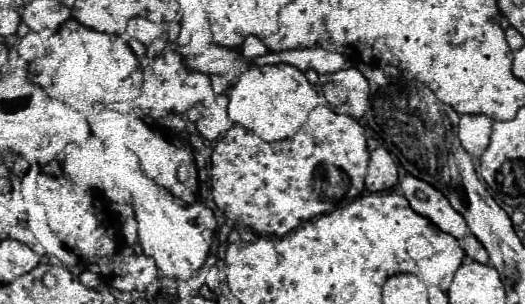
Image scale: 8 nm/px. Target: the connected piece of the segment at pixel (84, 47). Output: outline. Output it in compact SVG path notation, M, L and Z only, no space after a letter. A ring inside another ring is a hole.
M74 19L66 21L54 35L46 39L46 55L30 63L30 73L34 75L34 81L48 93L48 97L70 105L76 105L82 99L100 103L132 101L140 95L142 85L142 67L138 63L138 55L128 47L124 37L86 29Z

